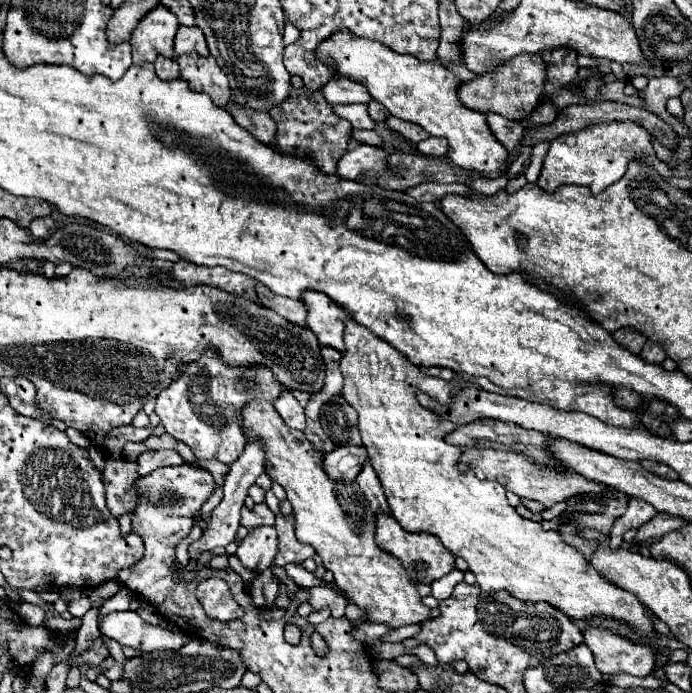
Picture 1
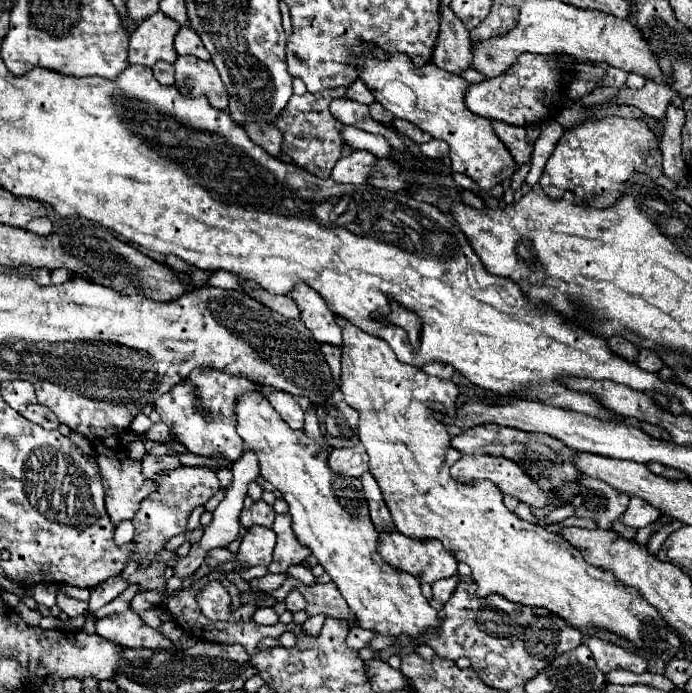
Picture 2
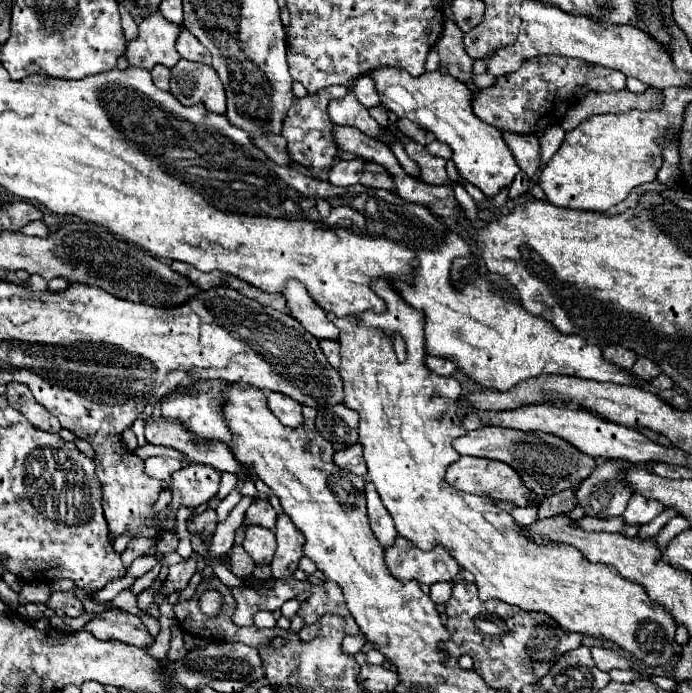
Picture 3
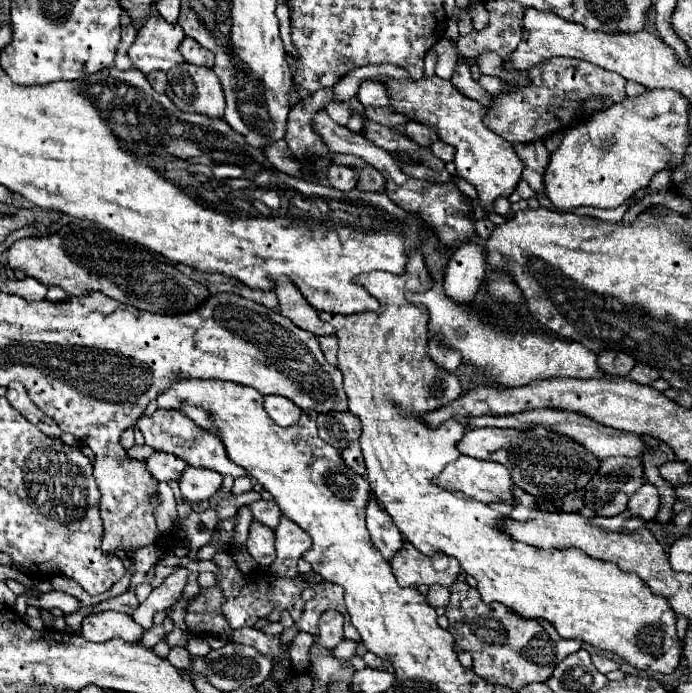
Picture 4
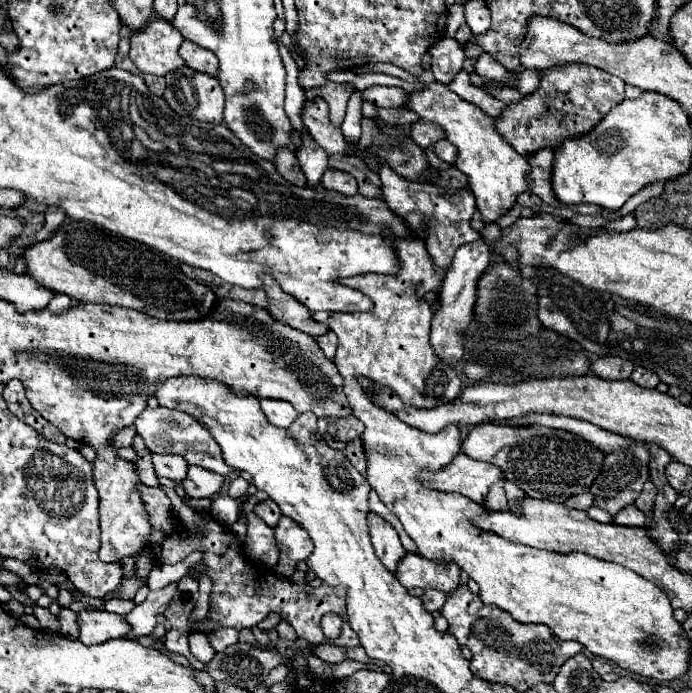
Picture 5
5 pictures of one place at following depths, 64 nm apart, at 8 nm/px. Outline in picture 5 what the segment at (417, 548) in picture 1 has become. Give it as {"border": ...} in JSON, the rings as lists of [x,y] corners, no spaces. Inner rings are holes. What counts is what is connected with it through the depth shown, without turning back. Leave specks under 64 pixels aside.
{"border":[[[406,552],[396,568],[396,578],[404,588],[436,588],[442,592],[452,592],[458,586],[460,568],[454,562],[428,560],[420,554]]]}

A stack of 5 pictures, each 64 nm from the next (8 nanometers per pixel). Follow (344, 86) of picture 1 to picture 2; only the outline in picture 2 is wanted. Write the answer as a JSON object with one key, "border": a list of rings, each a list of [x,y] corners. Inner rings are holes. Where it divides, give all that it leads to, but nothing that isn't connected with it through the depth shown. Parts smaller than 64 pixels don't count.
{"border":[[[362,80],[352,82],[352,84],[346,88],[344,98],[346,98],[346,100],[356,100],[356,102],[366,104],[366,106],[374,102],[374,94],[368,90],[368,86],[366,86]]]}

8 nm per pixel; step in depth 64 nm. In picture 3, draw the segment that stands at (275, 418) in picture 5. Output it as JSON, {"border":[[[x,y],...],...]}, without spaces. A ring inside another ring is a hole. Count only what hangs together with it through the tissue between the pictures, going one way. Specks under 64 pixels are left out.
{"border":[[[276,392],[268,394],[268,406],[284,426],[296,428],[296,426],[300,426],[304,422],[302,406],[296,404],[296,400],[292,400],[292,398],[288,398],[288,396],[280,394],[280,392],[278,394]]]}

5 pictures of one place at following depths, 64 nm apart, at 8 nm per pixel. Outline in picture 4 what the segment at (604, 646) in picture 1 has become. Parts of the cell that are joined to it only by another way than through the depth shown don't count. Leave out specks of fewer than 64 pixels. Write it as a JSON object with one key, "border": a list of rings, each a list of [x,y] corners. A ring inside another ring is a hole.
{"border":[[[594,654],[594,656],[592,656],[592,662],[594,662],[594,666],[596,666],[602,674],[608,674],[608,672],[612,672],[612,670],[620,668],[620,664],[618,664],[618,662],[610,660],[610,658],[608,658],[608,656],[604,656],[604,654]]]}

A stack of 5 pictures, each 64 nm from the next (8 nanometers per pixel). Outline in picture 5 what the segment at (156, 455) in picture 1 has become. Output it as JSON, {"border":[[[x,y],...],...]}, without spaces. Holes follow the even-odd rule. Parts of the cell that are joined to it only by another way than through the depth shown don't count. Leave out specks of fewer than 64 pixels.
{"border":[[[152,456],[152,464],[158,478],[170,478],[182,482],[188,470],[188,462],[182,456]]]}

